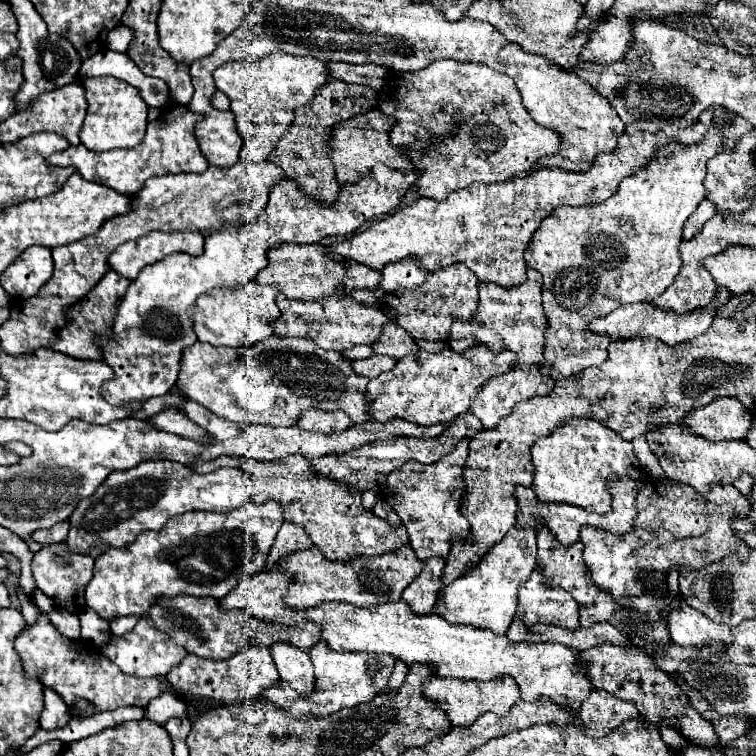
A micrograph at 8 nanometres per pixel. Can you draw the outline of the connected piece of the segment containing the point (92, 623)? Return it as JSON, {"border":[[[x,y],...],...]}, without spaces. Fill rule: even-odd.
{"border":[[[85,608],[81,614],[81,636],[95,648],[101,648],[109,640],[109,622],[101,620],[91,608]]]}

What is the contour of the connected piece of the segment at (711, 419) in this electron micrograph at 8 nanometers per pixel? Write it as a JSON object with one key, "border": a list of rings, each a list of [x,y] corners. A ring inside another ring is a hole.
{"border":[[[717,398],[687,414],[683,424],[709,440],[743,440],[751,426],[751,412],[737,398]]]}

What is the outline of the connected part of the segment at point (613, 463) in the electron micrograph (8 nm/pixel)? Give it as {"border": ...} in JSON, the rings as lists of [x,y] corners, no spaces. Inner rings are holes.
{"border":[[[573,416],[569,418],[561,428],[557,428],[553,434],[537,440],[531,448],[533,464],[535,464],[535,480],[533,488],[539,500],[543,502],[567,502],[581,506],[589,512],[609,512],[609,492],[605,488],[605,480],[613,476],[641,476],[641,464],[637,456],[633,454],[633,448],[627,440],[621,440],[611,428],[601,424],[599,420],[587,418],[587,416]]]}

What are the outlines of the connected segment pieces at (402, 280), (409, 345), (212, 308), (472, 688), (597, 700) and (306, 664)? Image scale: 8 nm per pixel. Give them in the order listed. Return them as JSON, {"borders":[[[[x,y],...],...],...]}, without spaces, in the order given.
{"borders":[[[[407,256],[405,260],[387,264],[383,268],[381,288],[387,292],[397,292],[399,288],[417,288],[427,280],[427,270],[417,266],[417,256]]],[[[385,324],[381,340],[377,342],[377,354],[393,356],[397,360],[405,358],[407,354],[415,354],[419,348],[415,346],[415,340],[397,324]]],[[[251,280],[239,288],[219,288],[201,294],[197,304],[191,308],[191,316],[195,320],[195,334],[199,342],[207,342],[211,346],[243,348],[253,346],[255,342],[271,336],[271,322],[279,316],[279,308],[275,304],[277,294],[277,286],[261,286],[257,284],[257,280]]],[[[435,676],[435,680],[425,682],[423,688],[425,698],[435,700],[441,704],[441,708],[449,714],[449,720],[453,726],[469,726],[477,720],[477,716],[485,712],[495,712],[497,716],[507,716],[511,706],[521,698],[517,682],[513,678],[495,678],[495,680],[457,680],[457,678],[441,678]]],[[[593,690],[579,710],[579,720],[591,738],[607,736],[629,718],[641,718],[637,706],[631,700],[615,698],[607,690]]],[[[275,642],[271,646],[271,656],[273,656],[279,676],[281,676],[281,680],[277,684],[279,688],[283,686],[287,690],[293,690],[291,694],[299,694],[299,700],[305,700],[305,696],[313,696],[315,676],[313,676],[313,664],[311,664],[307,652],[301,652],[299,648],[295,648],[289,642]]]]}

